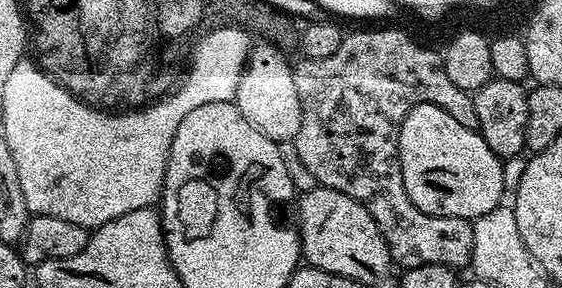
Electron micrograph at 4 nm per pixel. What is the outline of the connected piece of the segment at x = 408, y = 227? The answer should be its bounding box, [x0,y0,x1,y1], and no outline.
[292,26,477,270]

